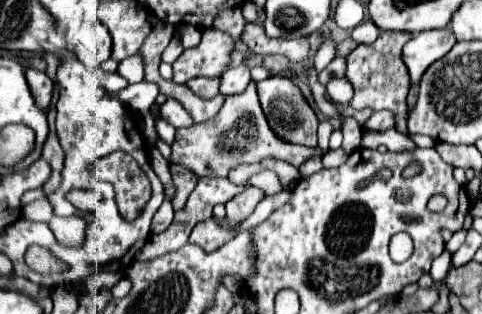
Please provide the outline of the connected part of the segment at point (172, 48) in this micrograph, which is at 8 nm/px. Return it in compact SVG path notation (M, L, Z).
M172 38L170 44L168 44L168 48L162 52L162 60L166 60L166 62L172 60L172 62L174 62L174 60L182 54L182 50L184 50L184 48L180 46L180 42L178 42L176 38Z

